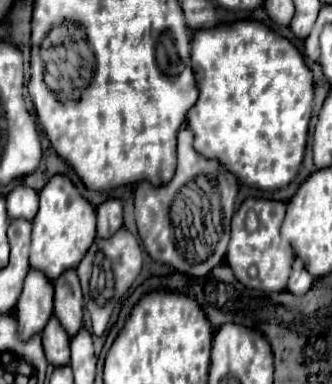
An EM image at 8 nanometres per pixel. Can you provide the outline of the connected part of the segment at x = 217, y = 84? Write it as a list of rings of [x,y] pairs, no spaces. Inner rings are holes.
[[[234,21],[230,25],[198,29],[192,39],[192,71],[200,91],[196,105],[188,111],[194,131],[194,147],[206,157],[216,157],[242,183],[266,191],[286,187],[304,159],[308,123],[312,117],[312,73],[298,49],[260,21]]]

